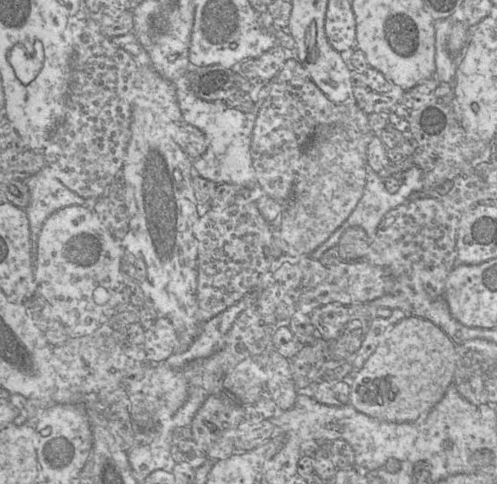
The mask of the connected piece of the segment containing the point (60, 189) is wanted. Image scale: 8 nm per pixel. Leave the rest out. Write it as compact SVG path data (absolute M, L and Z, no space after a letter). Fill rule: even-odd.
M48 165L24 182L30 192L30 203L25 210L29 219L31 259L34 270L38 238L46 219L64 207L81 205L88 199L94 198L83 198L68 189L58 180Z

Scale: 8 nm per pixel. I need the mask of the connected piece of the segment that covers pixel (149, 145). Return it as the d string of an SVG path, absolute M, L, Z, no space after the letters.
M150 65L138 66L135 98L133 99L130 139L127 145L121 177L124 202L129 214L129 231L120 245L136 258L145 261L147 276L141 283L145 300L152 301L160 316L167 317L178 335L178 352L185 351L198 335L202 323L197 300L198 249L194 227L202 214L193 188L193 160L176 142L176 129L183 122L174 85Z

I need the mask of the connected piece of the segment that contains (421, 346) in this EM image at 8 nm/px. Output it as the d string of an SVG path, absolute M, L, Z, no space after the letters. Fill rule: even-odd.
M407 315L387 332L384 340L353 378L349 404L359 412L380 421L414 422L433 409L443 398L453 383L455 369L456 345L449 336L431 321Z

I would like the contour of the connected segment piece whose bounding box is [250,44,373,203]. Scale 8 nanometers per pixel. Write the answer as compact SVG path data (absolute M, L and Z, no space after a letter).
M276 44L274 47L263 53L259 58L256 59L256 79L250 80L260 80L265 83L271 83L271 90L266 100L264 101L259 113L257 115L255 125L252 132L252 141L251 141L251 156L253 161L253 167L256 173L256 187L258 193L267 195L273 198L276 201L284 203L291 194L292 185L295 182L295 166L298 162L302 145L305 145L305 141L309 140L309 138L317 138L320 131L335 131L335 130L326 130L328 126L336 127L341 130L355 130L359 135L371 135L373 132L369 126L368 122L368 114L365 113L355 102L348 102L344 104L335 104L331 101L329 97L325 96L324 92L321 92L316 84L313 82L307 70L297 59L289 58L287 59L287 50L283 48L281 45Z

